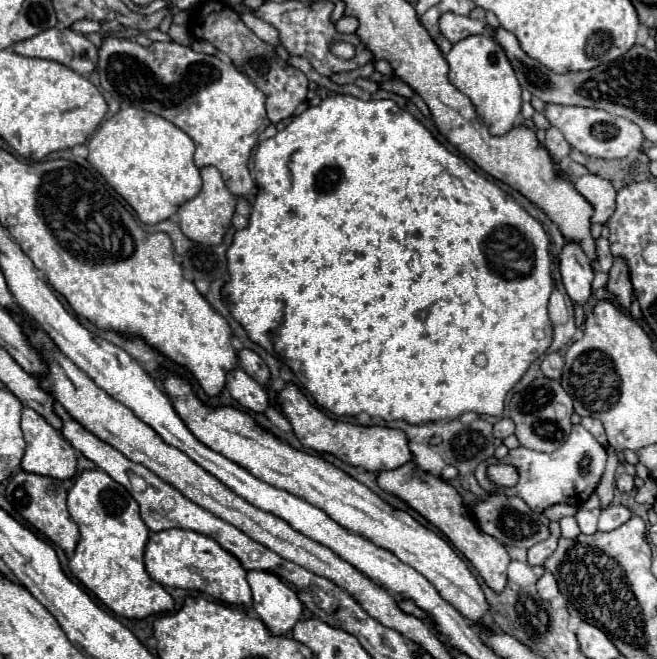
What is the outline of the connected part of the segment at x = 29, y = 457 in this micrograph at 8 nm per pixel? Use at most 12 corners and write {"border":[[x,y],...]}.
{"border":[[32,408],[22,412],[24,472],[68,480],[76,452]]}

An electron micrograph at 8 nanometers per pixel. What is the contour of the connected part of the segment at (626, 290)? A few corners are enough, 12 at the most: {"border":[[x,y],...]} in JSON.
{"border":[[616,258],[606,290],[628,310],[632,284],[628,264]]}

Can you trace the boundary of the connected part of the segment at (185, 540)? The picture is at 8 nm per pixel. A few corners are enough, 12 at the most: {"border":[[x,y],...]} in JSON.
{"border":[[152,532],[144,554],[162,586],[250,604],[246,570],[210,536]]}

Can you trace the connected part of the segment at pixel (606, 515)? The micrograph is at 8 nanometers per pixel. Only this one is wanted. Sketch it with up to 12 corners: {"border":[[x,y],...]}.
{"border":[[608,506],[598,520],[600,532],[610,532],[632,518],[624,506]]}

